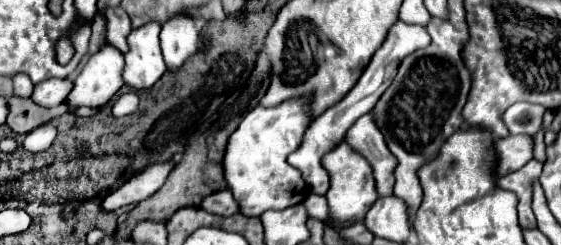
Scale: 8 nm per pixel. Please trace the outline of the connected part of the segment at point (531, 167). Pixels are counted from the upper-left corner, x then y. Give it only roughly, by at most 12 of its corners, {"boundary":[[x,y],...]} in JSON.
{"boundary":[[533,158],[527,166],[499,178],[505,190],[519,196],[521,228],[537,226],[531,200],[533,182],[543,164]]}

